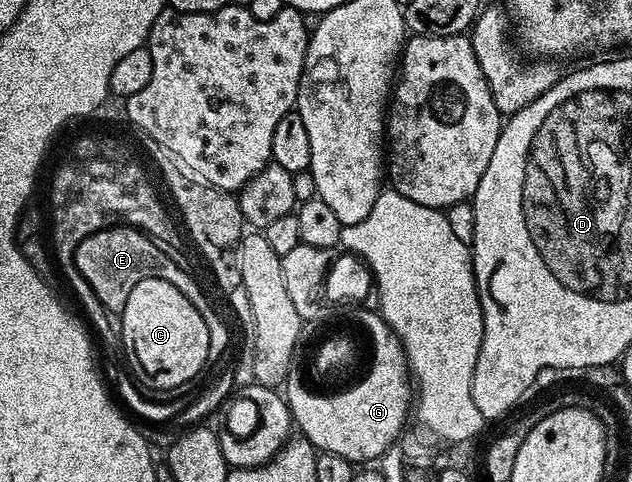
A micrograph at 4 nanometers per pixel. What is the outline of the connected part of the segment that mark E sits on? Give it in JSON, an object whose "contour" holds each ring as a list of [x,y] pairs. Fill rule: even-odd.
{"contour":[[[106,227],[75,246],[73,265],[79,275],[85,277],[89,289],[93,289],[103,308],[109,313],[121,313],[125,309],[125,301],[129,301],[129,293],[133,293],[141,281],[164,279],[177,289],[181,289],[183,283],[194,285],[197,282],[192,272],[182,271],[159,247],[162,246],[138,227]]]}

